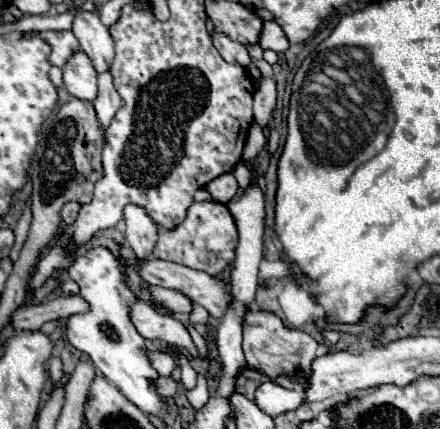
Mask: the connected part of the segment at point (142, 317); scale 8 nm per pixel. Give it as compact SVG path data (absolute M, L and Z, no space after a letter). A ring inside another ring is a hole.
M136 300L136 304L132 304L130 316L132 316L134 328L146 340L158 340L160 338L162 342L174 344L180 350L186 348L186 352L192 358L198 358L198 350L190 338L190 332L176 318L168 318L168 316L154 312L144 300Z

